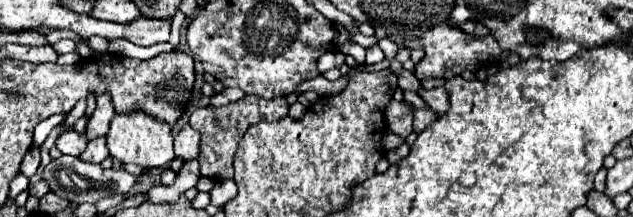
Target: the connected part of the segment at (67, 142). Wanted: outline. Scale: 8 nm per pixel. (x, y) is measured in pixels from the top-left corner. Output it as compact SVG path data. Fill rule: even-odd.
M75 130L73 132L65 132L57 138L55 146L63 152L63 154L69 154L69 156L79 156L85 148L87 148L87 136L83 134L77 134Z

